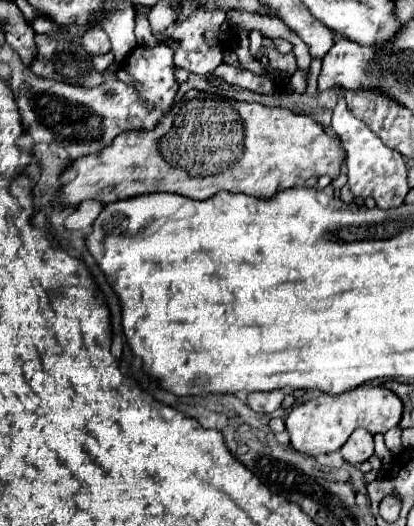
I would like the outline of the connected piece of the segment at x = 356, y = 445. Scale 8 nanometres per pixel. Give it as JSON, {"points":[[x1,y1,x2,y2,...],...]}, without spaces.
{"points":[[355,429,355,433,351,433,347,443,339,451,347,463,359,465,373,455,373,435,365,429]]}

